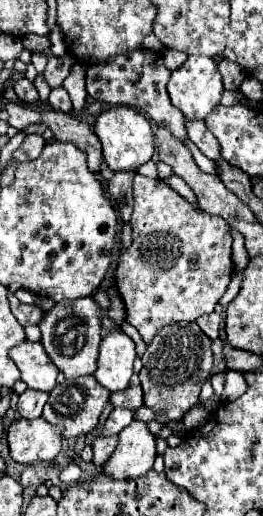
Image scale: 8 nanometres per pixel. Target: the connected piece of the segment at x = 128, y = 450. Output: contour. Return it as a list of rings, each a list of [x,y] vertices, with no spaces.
[[[133,420],[119,434],[119,446],[113,456],[105,462],[103,472],[117,480],[139,478],[153,468],[157,436],[147,428],[147,422]]]

